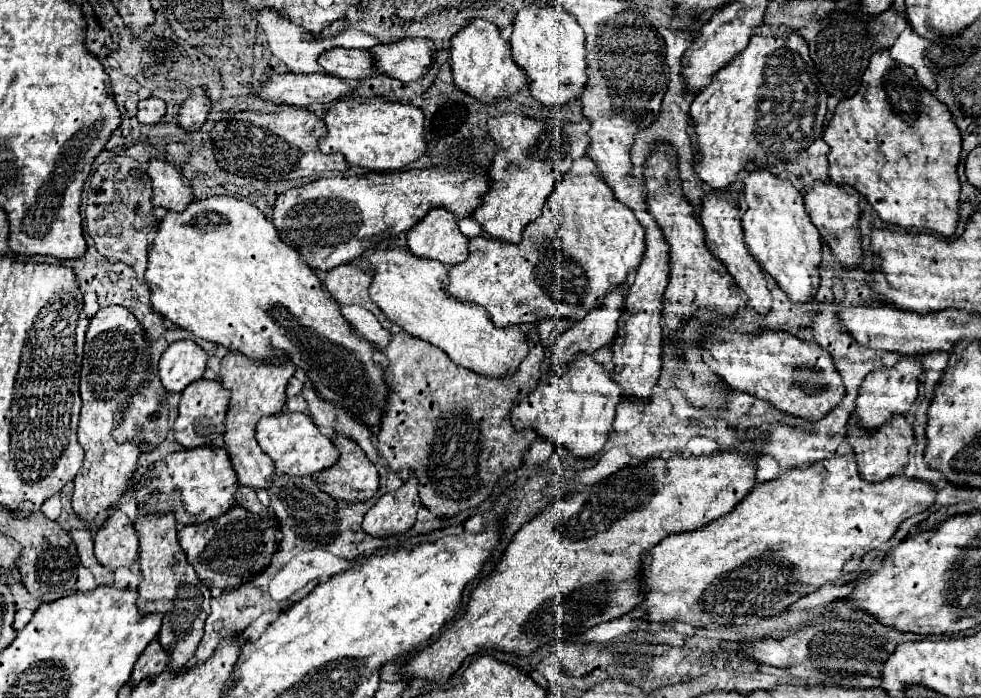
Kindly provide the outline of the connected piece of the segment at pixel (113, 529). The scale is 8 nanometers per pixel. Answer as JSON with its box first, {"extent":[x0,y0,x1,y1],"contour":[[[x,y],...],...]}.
{"extent":[95,508,137,572],"contour":[[[117,508],[107,524],[95,532],[95,556],[111,572],[137,560],[137,534],[131,520]]]}

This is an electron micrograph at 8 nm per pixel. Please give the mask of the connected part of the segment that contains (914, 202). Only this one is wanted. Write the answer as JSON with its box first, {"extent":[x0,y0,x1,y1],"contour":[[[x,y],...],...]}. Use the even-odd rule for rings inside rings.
{"extent":[823,50,961,236],"contour":[[[889,50],[871,56],[859,92],[839,102],[823,140],[829,144],[829,178],[835,184],[853,186],[861,192],[879,218],[905,228],[929,228],[941,236],[951,236],[959,222],[959,152],[961,134],[945,104],[917,84],[915,70],[891,58]]]}

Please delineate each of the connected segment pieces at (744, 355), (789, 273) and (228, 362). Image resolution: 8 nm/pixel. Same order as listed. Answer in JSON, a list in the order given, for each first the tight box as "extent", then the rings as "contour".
[{"extent":[701,330,845,422],"contour":[[[769,330],[759,336],[735,334],[733,344],[717,342],[707,336],[701,346],[717,362],[729,360],[727,386],[731,390],[757,396],[791,416],[817,422],[835,406],[839,406],[845,396],[845,386],[833,364],[831,354],[827,354],[827,350],[819,348],[815,342],[803,342],[793,334],[775,330]]]},{"extent":[743,170,823,304],"contour":[[[753,170],[745,176],[743,190],[747,210],[743,214],[743,232],[745,244],[757,264],[767,272],[777,286],[791,298],[795,304],[809,302],[819,288],[819,264],[821,264],[821,248],[823,240],[819,230],[813,226],[803,196],[791,186],[767,170]]]},{"extent":[221,352,295,490],"contour":[[[227,352],[227,356],[221,360],[221,384],[231,390],[231,402],[227,410],[227,430],[223,434],[227,452],[231,456],[231,464],[237,472],[239,484],[249,488],[263,488],[269,490],[275,480],[275,466],[271,458],[259,448],[255,440],[255,426],[263,416],[281,414],[285,406],[285,386],[289,378],[293,376],[295,366],[291,362],[283,364],[263,364],[253,362],[251,358],[239,354],[239,352]]]}]

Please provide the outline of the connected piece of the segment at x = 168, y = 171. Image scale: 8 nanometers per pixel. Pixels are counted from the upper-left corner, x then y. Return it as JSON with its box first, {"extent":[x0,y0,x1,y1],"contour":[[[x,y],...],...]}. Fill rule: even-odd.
{"extent":[147,160,193,212],"contour":[[[151,160],[147,174],[153,180],[153,204],[165,210],[183,212],[189,202],[193,202],[193,188],[189,180],[175,166]]]}

